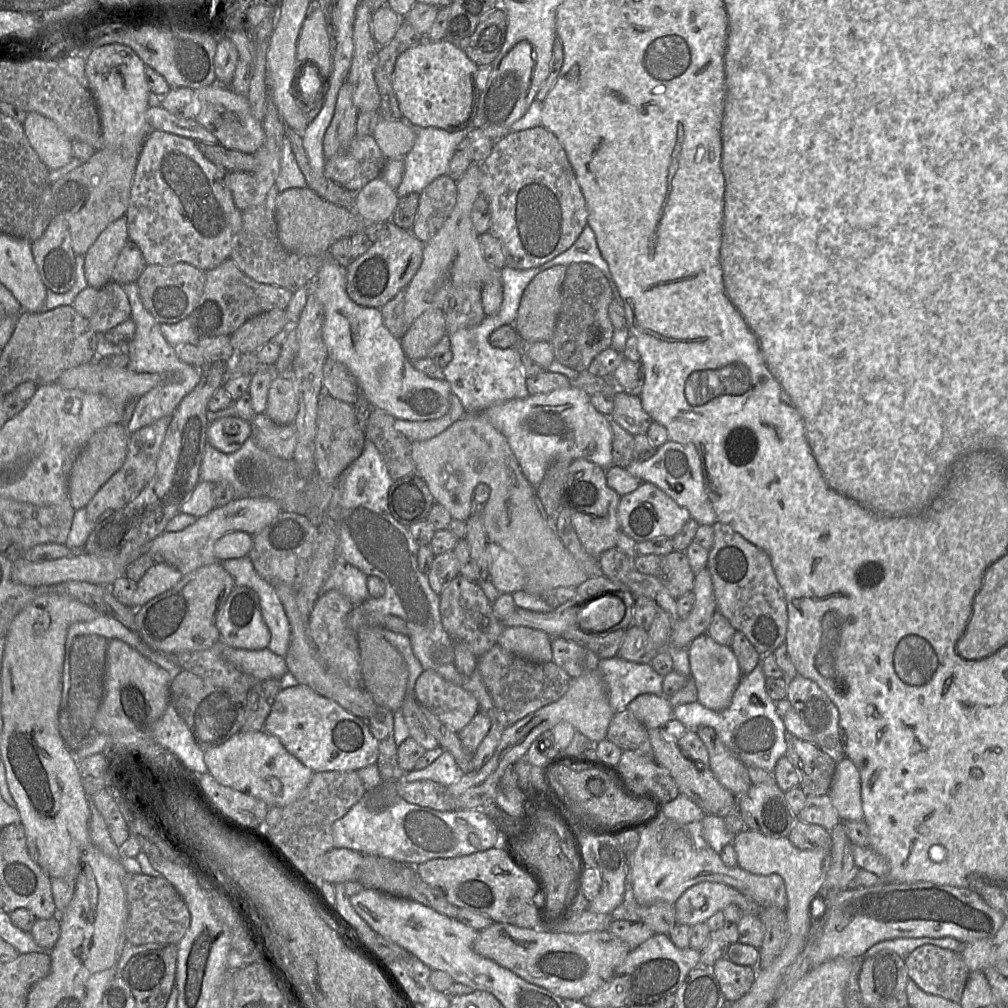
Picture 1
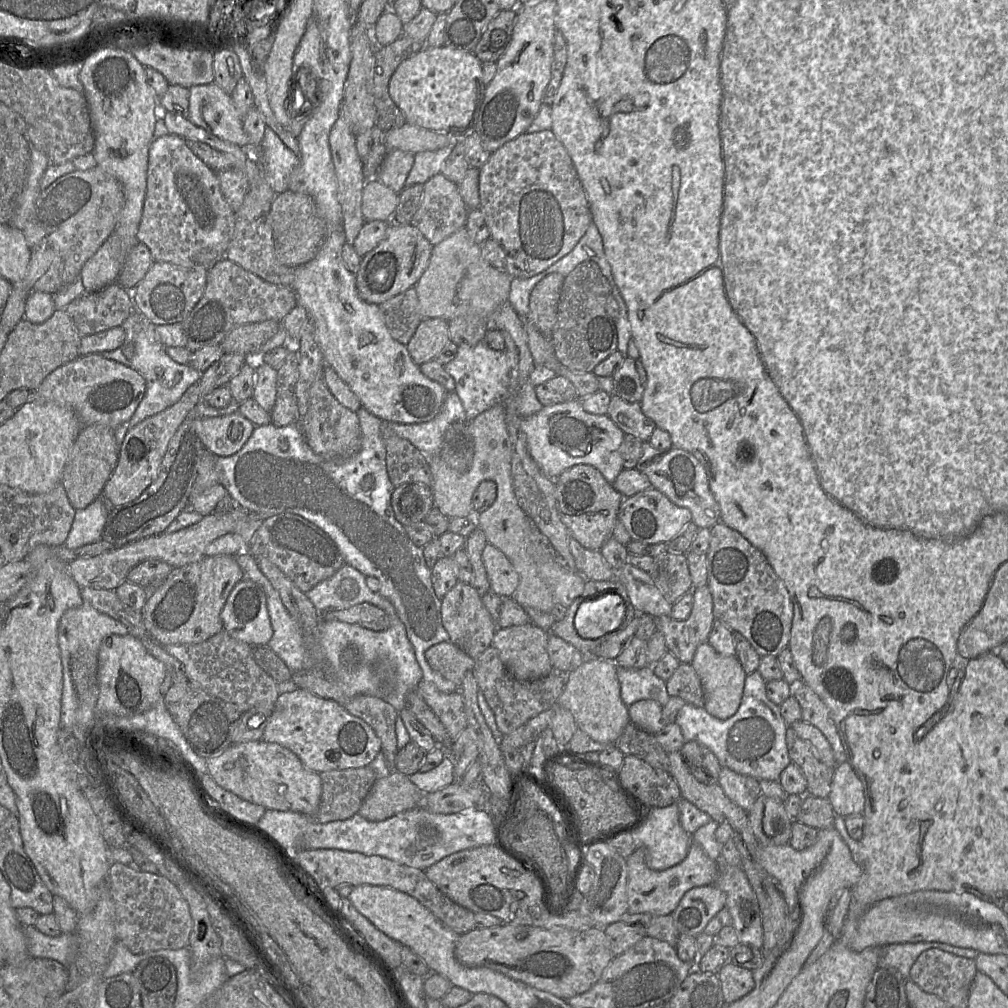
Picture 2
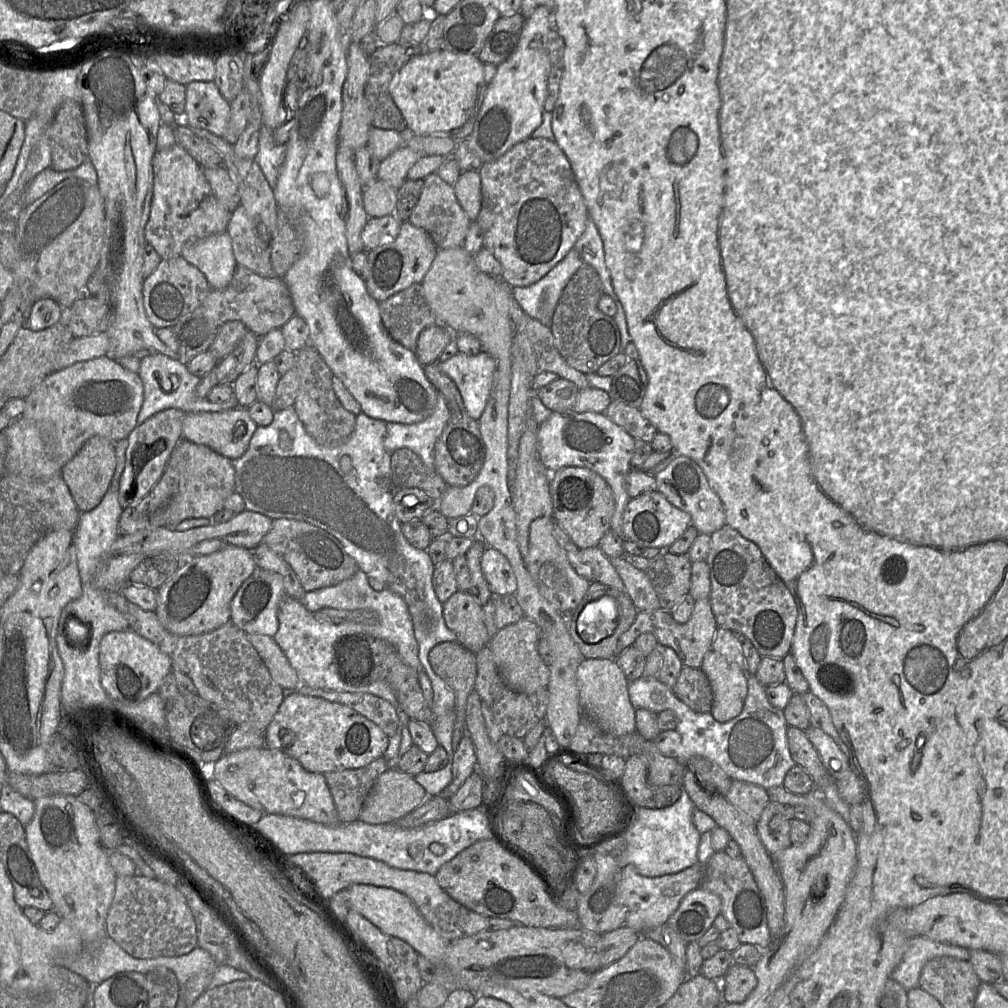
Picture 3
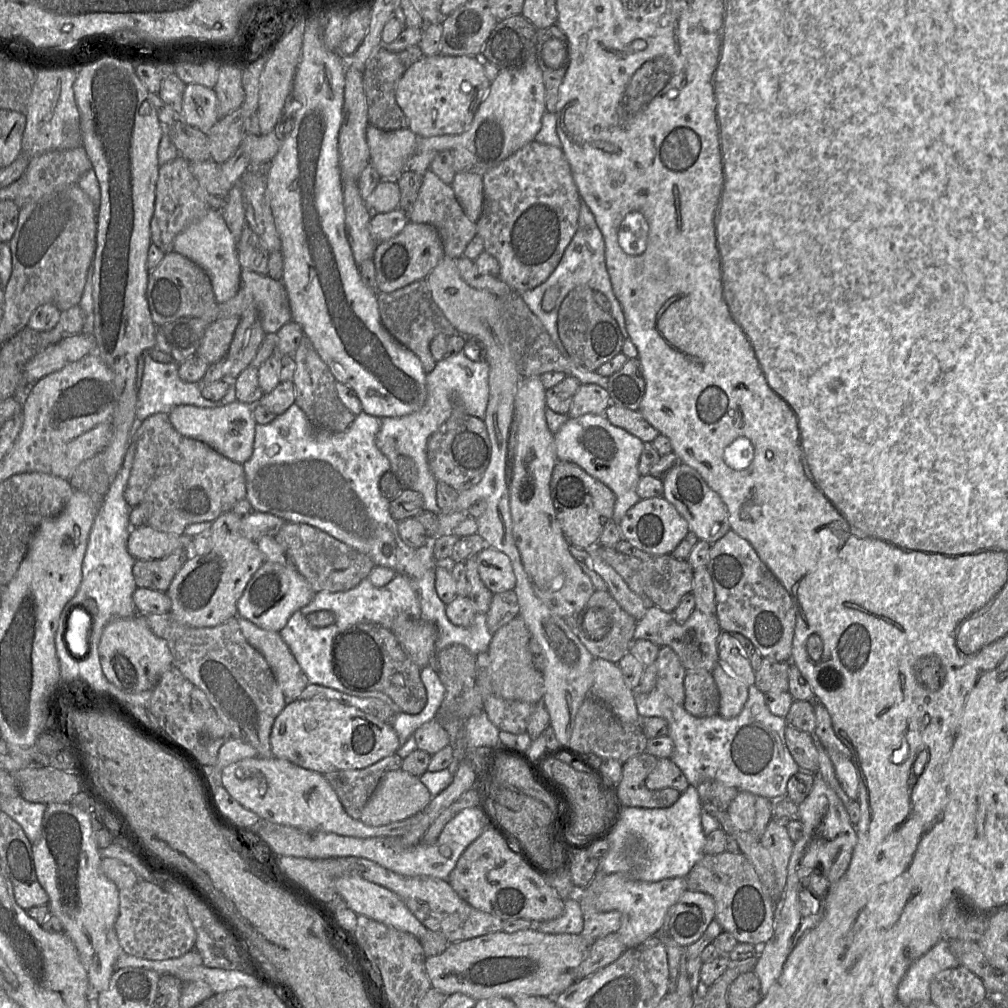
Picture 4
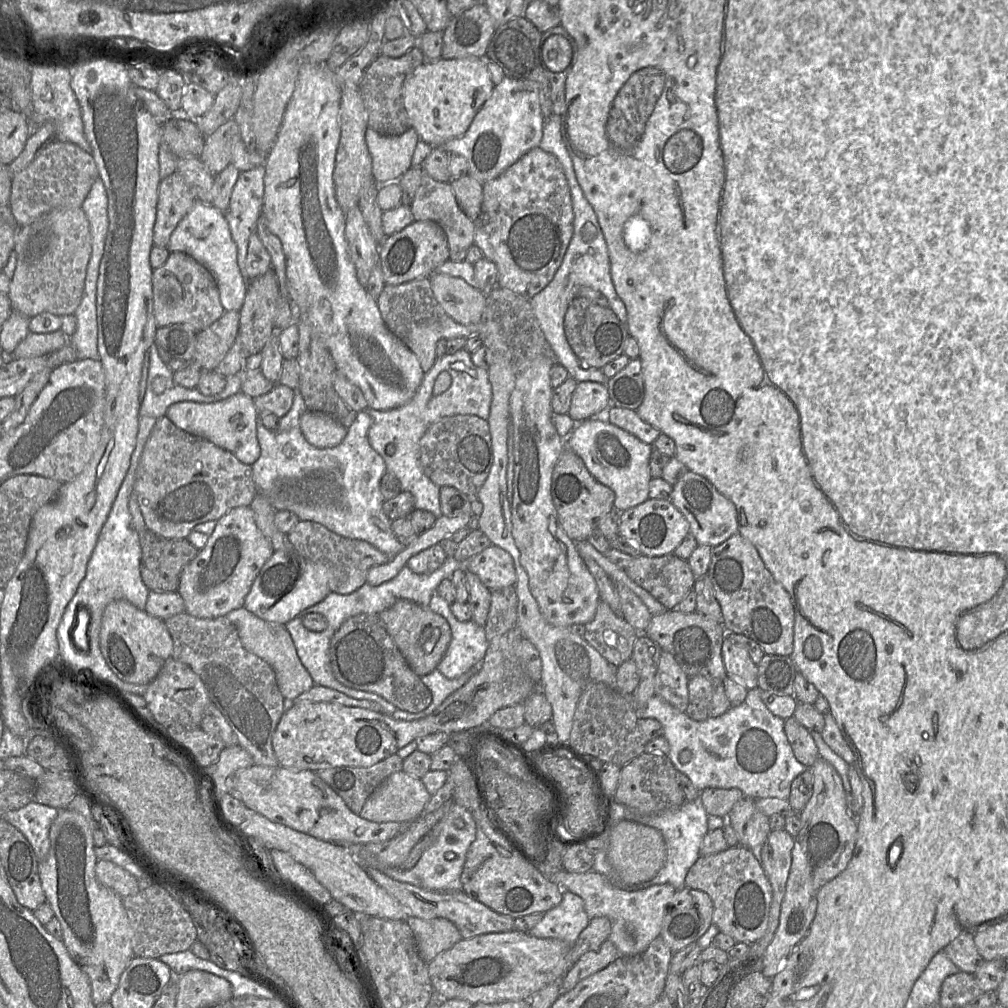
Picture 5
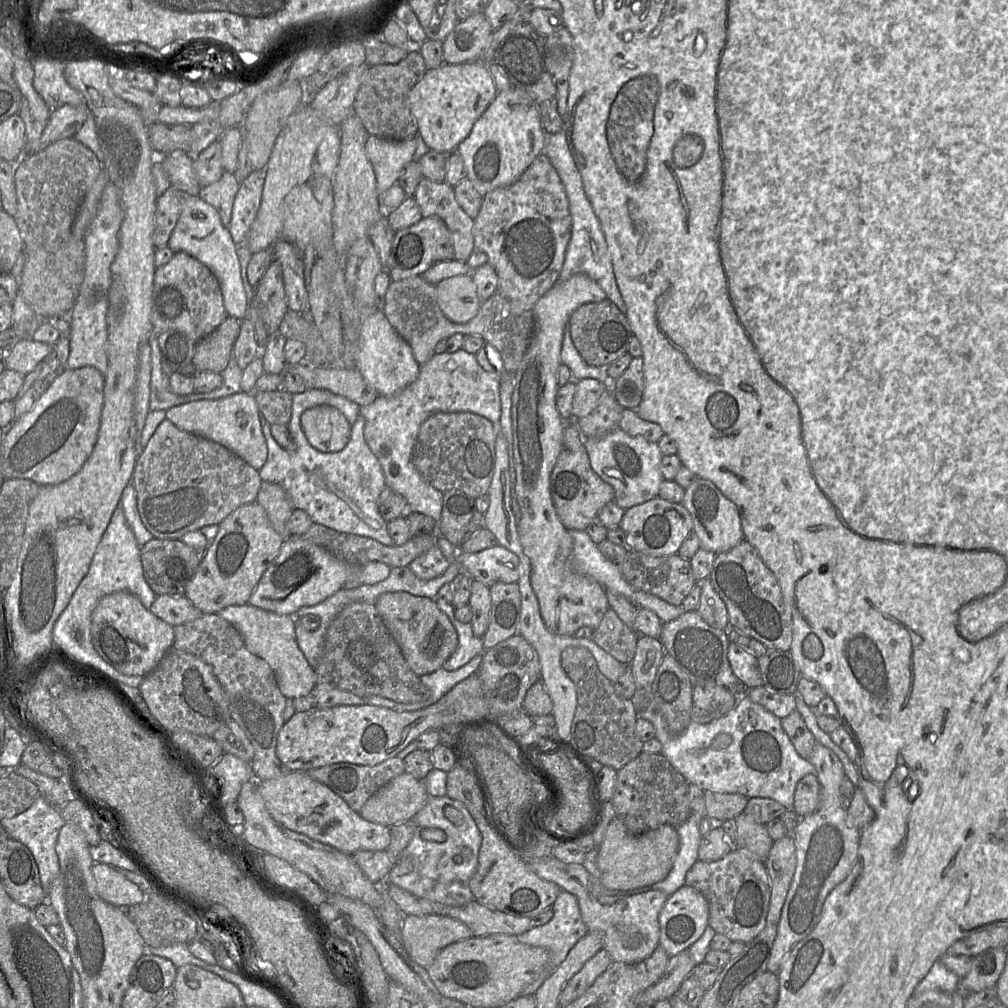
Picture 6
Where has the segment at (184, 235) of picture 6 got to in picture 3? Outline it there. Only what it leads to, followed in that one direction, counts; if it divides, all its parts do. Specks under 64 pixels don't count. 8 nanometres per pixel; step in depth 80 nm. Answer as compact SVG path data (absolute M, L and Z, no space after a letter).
M227 232L190 242L181 256L205 275L212 289L226 288L237 266Z

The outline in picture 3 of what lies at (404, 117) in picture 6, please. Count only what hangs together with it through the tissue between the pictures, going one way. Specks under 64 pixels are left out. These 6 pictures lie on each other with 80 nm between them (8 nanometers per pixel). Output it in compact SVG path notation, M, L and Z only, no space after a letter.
M396 42L388 45L381 44L369 55L370 73L365 87L365 97L371 111L373 127L397 132L406 131L406 121L390 95L389 85L402 66L424 51L423 44Z

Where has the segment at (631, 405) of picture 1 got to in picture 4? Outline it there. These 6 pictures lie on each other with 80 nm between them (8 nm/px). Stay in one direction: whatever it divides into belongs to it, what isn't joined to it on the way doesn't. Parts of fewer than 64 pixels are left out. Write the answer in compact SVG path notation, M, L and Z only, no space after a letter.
M611 404L606 409L604 415L614 426L626 430L638 437L642 442L651 443L660 434L657 429L646 421L638 410L634 411Z

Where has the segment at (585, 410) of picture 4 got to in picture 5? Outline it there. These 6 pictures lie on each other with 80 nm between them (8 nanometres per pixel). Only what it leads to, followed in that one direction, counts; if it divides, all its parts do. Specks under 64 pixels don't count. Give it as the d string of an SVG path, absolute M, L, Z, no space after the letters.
M583 381L578 382L572 395L568 415L580 423L590 418L599 418L611 405L606 384Z

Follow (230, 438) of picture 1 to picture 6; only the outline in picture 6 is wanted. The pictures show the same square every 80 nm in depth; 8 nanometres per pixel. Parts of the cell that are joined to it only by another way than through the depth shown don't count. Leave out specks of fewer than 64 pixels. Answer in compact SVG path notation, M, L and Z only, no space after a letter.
M243 391L216 400L190 401L166 410L166 418L178 428L223 445L258 471L268 453L259 415L254 394Z

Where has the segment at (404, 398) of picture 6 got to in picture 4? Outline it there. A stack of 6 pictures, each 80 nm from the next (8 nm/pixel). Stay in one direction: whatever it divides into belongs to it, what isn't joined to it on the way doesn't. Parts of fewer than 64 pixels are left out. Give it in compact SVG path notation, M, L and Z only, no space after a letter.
M463 351L449 358L443 358L438 361L435 368L426 375L427 399L424 405L418 411L400 416L400 417L384 417L381 418L381 428L376 435L376 446L389 459L390 472L393 474L397 471L397 462L400 456L408 456L412 458L417 468L417 479L409 488L419 492L424 500L423 509L440 515L440 508L436 500L436 484L437 480L429 469L426 446L429 437L452 415L454 402L461 402L467 414L475 416L481 420L485 418L486 409L489 401L489 365L485 360L472 361Z

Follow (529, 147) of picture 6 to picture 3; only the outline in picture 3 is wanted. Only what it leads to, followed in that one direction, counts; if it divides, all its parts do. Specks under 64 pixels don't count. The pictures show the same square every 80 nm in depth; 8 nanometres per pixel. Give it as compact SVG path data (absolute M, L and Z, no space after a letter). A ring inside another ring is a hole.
M546 6L537 7L525 18L519 41L514 52L497 66L497 72L487 85L486 94L478 112L472 133L467 138L469 147L483 163L491 162L505 154L515 144L531 137L532 132L541 125L544 102L547 95L549 74L548 39L553 28L553 13ZM401 146L381 161L377 180L398 190L406 180L409 169L423 156L422 152Z

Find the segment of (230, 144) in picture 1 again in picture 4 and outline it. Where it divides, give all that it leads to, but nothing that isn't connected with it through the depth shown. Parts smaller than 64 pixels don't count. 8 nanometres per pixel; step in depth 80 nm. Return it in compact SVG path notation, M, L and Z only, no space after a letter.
M187 84L182 96L182 111L178 116L190 126L208 131L219 119L214 89Z

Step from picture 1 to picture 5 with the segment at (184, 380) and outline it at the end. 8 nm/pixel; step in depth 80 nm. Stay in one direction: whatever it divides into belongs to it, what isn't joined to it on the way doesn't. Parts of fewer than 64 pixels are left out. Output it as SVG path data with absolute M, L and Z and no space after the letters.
M155 342L148 350L149 352L149 370L147 377L146 391L140 402L139 414L140 416L149 416L153 418L161 418L166 415L166 411L170 405L183 401L192 401L199 403L213 403L220 400L216 400L215 397L202 397L202 393L196 388L185 388L176 384L173 380L173 371L161 361L157 351L157 345Z

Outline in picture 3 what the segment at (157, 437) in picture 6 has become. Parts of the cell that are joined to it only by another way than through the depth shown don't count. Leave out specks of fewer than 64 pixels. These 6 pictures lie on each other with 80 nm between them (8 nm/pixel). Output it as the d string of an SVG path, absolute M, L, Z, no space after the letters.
M181 438L169 457L169 466L175 465L181 474L180 494L172 504L172 512L165 527L174 529L188 518L211 519L224 508L225 500L235 492L235 469L231 459L209 447Z

